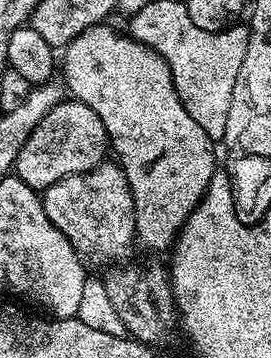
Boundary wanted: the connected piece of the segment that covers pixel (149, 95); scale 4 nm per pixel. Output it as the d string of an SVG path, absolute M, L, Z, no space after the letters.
M107 23L95 24L92 28L82 30L63 49L62 70L63 83L73 97L90 106L98 118L102 118L102 126L106 126L108 143L111 151L116 152L115 159L126 174L126 182L134 198L134 218L136 219L136 240L146 247L160 252L171 249L176 243L190 214L198 206L198 202L206 194L210 186L210 178L218 170L214 141L186 114L186 106L182 106L180 96L172 85L170 66L155 52L140 41L108 28Z

